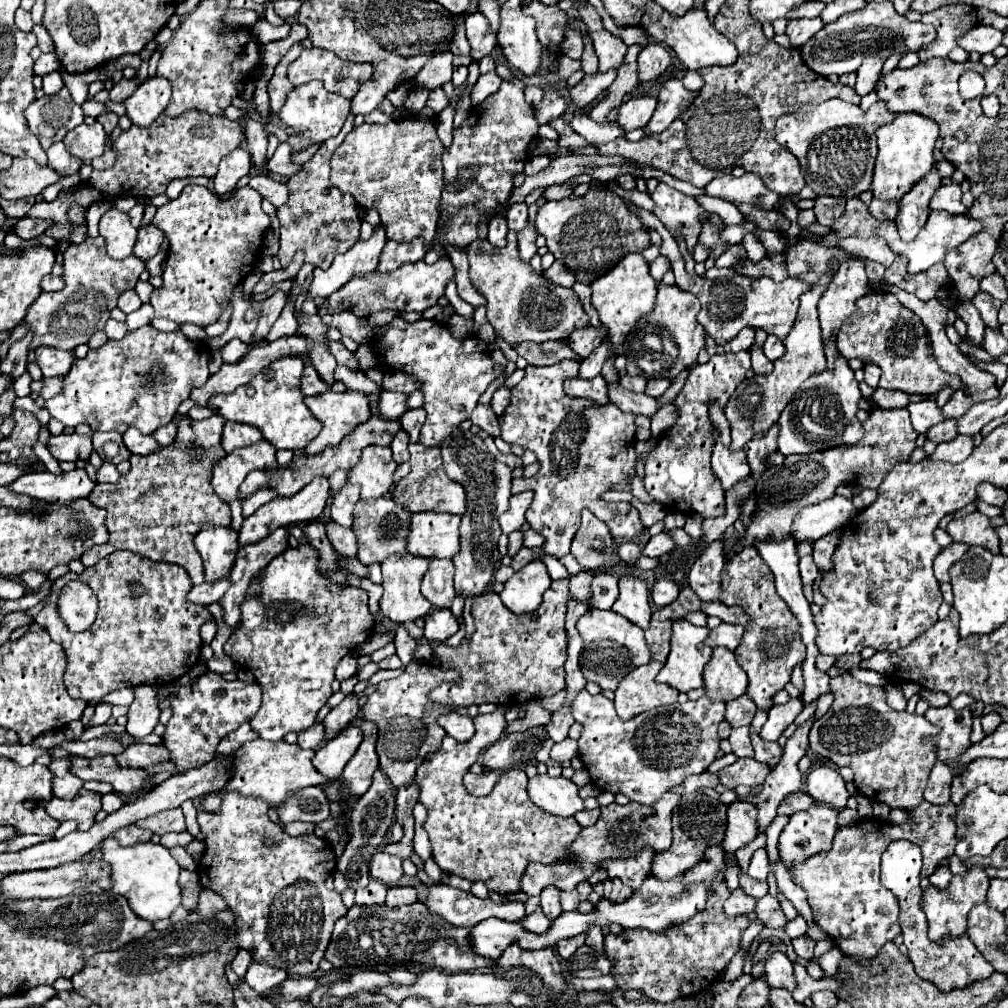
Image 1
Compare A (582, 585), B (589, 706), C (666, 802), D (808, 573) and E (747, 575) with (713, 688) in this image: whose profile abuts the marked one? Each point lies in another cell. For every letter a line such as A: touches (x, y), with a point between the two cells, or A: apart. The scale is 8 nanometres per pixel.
A: apart
B: touches (713, 699)
C: apart
D: apart
E: touches (743, 670)

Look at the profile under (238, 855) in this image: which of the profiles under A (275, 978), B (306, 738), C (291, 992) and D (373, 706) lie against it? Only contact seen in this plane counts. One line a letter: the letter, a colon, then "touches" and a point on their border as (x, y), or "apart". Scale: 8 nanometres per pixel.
A: touches (272, 966)
B: apart
C: touches (301, 975)
D: apart

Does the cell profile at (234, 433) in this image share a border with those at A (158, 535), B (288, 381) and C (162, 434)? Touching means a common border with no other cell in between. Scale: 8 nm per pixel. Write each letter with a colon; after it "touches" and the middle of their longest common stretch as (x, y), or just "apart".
A: touches (221, 439)
B: touches (248, 424)
C: apart

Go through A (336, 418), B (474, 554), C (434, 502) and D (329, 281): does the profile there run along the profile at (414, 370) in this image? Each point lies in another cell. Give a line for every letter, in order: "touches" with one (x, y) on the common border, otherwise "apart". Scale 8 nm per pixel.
A: apart
B: touches (449, 437)
C: touches (428, 446)
D: apart

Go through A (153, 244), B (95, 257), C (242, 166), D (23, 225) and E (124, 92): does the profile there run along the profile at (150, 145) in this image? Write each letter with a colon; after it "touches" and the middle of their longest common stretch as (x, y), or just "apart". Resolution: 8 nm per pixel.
A: apart
B: touches (81, 241)
C: touches (223, 157)
D: touches (44, 219)
E: apart

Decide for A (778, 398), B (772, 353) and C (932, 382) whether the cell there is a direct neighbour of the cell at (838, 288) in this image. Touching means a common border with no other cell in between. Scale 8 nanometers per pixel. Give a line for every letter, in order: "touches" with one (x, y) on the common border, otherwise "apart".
A: touches (818, 312)
B: apart
C: touches (853, 313)

